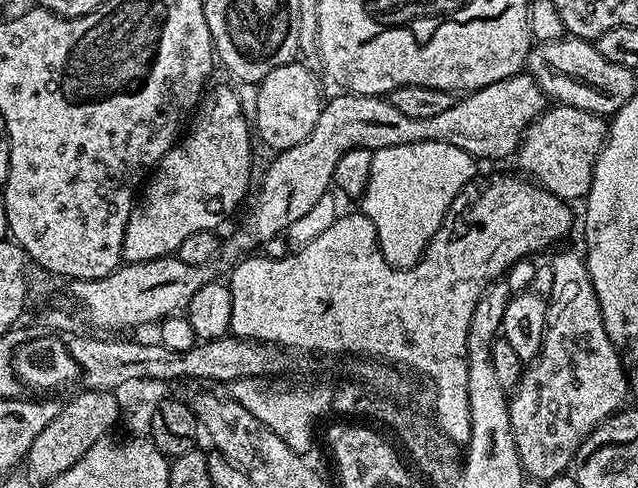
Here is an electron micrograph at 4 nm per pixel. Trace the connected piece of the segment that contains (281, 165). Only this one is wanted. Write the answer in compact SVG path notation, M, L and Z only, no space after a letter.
M526 71L501 82L493 82L476 92L460 95L449 110L433 114L433 118L409 118L409 114L397 110L390 99L381 96L362 96L345 91L340 91L338 95L324 103L317 126L313 126L313 134L309 134L305 142L297 142L297 146L278 153L275 161L268 166L263 185L255 196L255 205L247 216L247 228L241 229L231 240L232 246L243 252L239 254L250 253L255 243L258 245L275 236L283 236L287 228L297 222L297 218L311 209L317 198L328 195L337 162L341 154L349 150L374 150L432 140L449 142L449 146L457 146L480 161L499 160L518 149L527 127L545 111L541 86L537 86Z

